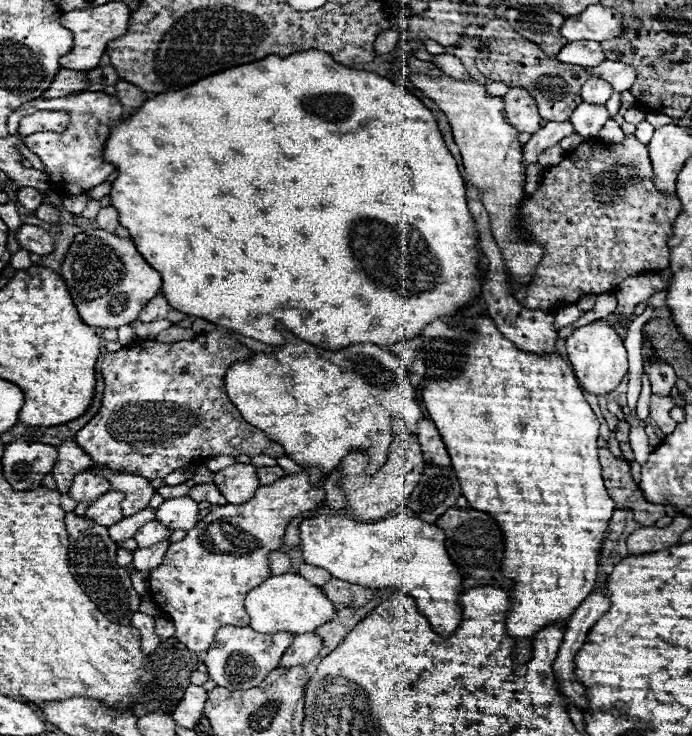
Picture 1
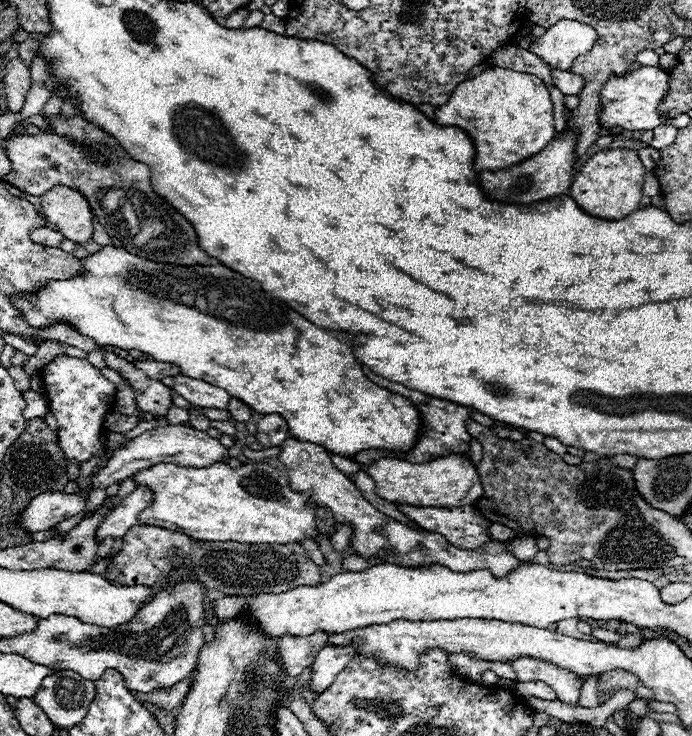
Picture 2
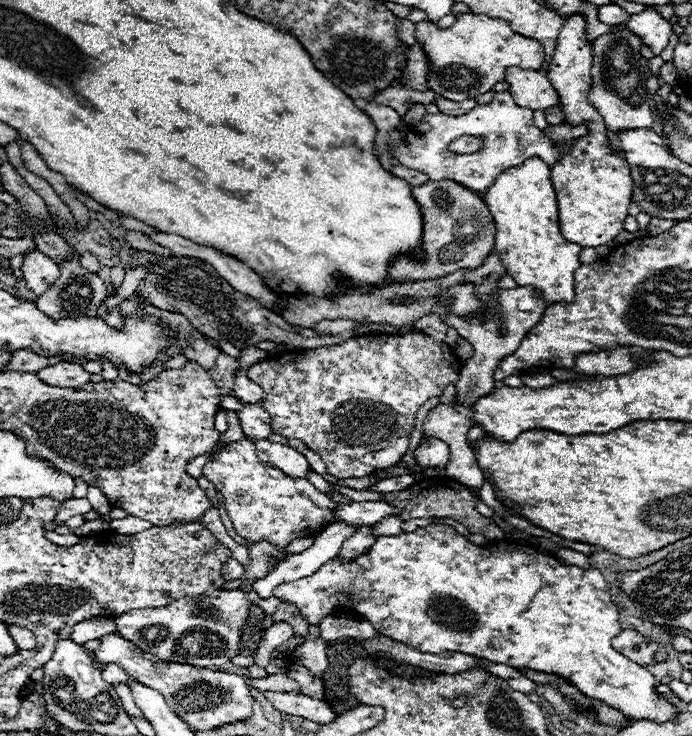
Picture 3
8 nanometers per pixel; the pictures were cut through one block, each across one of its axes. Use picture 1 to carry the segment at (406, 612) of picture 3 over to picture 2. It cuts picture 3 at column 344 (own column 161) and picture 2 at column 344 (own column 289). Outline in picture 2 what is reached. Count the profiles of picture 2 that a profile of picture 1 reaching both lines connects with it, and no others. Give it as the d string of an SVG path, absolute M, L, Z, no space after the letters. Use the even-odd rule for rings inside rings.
M290 438L288 442L282 444L280 452L280 462L286 466L288 482L294 492L308 492L310 500L308 504L314 506L324 506L332 510L336 524L350 524L352 534L350 534L350 546L354 554L370 560L374 556L380 556L384 564L396 564L404 568L420 568L428 564L440 564L450 568L452 572L472 572L472 570L490 570L496 578L506 578L508 572L516 570L518 566L526 564L524 560L518 560L506 542L490 540L478 550L464 550L454 544L450 544L442 534L434 534L422 528L410 528L390 516L384 516L378 512L372 504L368 504L358 488L344 476L330 460L328 452L312 442L298 442Z

